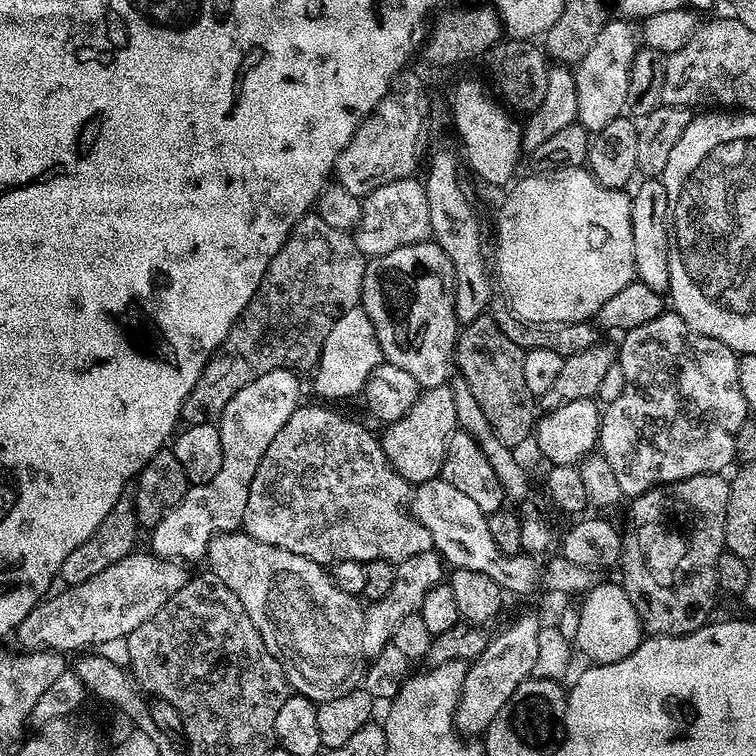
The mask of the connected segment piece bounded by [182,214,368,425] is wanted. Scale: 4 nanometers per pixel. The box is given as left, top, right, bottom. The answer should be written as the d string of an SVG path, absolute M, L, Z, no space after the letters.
M315 214L303 216L286 238L282 250L274 254L254 298L210 358L194 390L190 390L184 403L183 423L219 421L226 402L242 386L250 386L254 378L262 378L270 370L315 369L330 326L346 310L359 305L367 265L368 260L349 233L334 230L334 226L322 222Z

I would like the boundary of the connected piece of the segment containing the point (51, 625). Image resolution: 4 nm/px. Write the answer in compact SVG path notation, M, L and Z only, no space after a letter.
M147 551L139 552L114 562L114 566L106 566L102 574L94 574L94 578L86 582L65 587L65 592L60 592L57 596L49 595L36 603L34 610L30 610L26 618L22 618L14 633L14 640L21 644L19 647L24 650L76 654L81 650L95 649L102 642L125 639L134 630L138 630L138 626L142 626L146 618L150 618L170 598L174 598L174 594L178 594L178 590L182 590L182 586L190 578L189 573L180 569L183 567L177 561L161 560Z

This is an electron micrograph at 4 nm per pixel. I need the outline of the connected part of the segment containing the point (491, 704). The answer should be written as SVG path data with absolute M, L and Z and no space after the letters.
M520 616L509 628L501 630L488 641L486 650L471 661L468 677L456 708L456 727L465 737L476 738L494 722L498 710L506 706L510 694L535 673L538 662L538 634L542 621L536 616Z

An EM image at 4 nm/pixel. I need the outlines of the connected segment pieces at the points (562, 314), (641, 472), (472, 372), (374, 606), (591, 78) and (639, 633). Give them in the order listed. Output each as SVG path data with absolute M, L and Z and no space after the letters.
M584 166L531 175L521 175L507 189L508 197L496 216L494 272L499 287L504 287L508 307L530 324L592 320L611 296L636 279L629 193L602 186Z
M665 310L661 316L654 318L654 322L646 322L643 326L634 326L634 330L623 333L621 340L624 341L618 344L618 362L622 366L622 374L626 374L626 386L622 386L622 394L618 394L618 398L614 398L614 402L603 409L598 450L604 455L606 462L610 462L610 471L614 474L618 486L622 486L625 497L635 498L660 484L678 482L698 474L723 473L725 471L723 468L728 463L731 465L736 458L734 450L736 431L744 425L745 420L750 416L748 403L742 394L742 386L738 382L740 361L737 353L722 346L722 342L718 342L706 334L698 334L690 326L686 326L684 319L674 310Z
M490 314L474 318L474 322L463 325L456 337L456 354L454 368L459 379L470 386L470 394L474 394L478 406L482 406L482 414L486 414L486 422L494 430L498 442L507 448L519 449L519 444L529 443L538 419L538 400L526 387L526 377L522 370L525 349L518 346L506 334L502 334L502 326Z
M419 552L410 558L399 561L398 575L394 586L390 586L390 594L386 598L371 601L364 609L364 626L362 628L362 650L365 657L371 658L382 654L382 650L392 639L394 626L402 622L412 612L419 612L422 606L422 598L430 594L434 586L442 583L446 576L444 557L439 552Z
M612 18L598 34L594 46L590 46L590 54L575 65L574 75L578 86L578 123L589 134L600 132L610 122L614 122L625 111L626 86L630 82L630 66L634 62L634 54L638 47L638 32L631 28L624 18Z
M597 582L583 593L581 600L584 601L578 604L576 614L578 630L574 637L574 644L579 651L581 648L589 656L592 664L619 662L622 658L634 654L634 650L638 650L638 646L646 639L646 633L640 625L638 610L634 610L634 606L630 603L623 583Z

